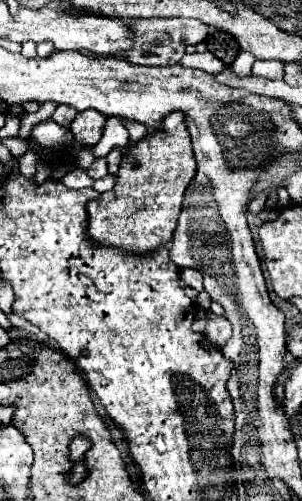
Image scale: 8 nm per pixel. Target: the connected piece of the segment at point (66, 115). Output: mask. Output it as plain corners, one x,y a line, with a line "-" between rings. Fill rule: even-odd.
59,104
57,106
57,110
55,110
55,114
53,114
53,118
55,118
55,122
59,122
61,126
69,126
71,124
71,120
77,116
77,110
73,110
71,106
65,106
65,104

